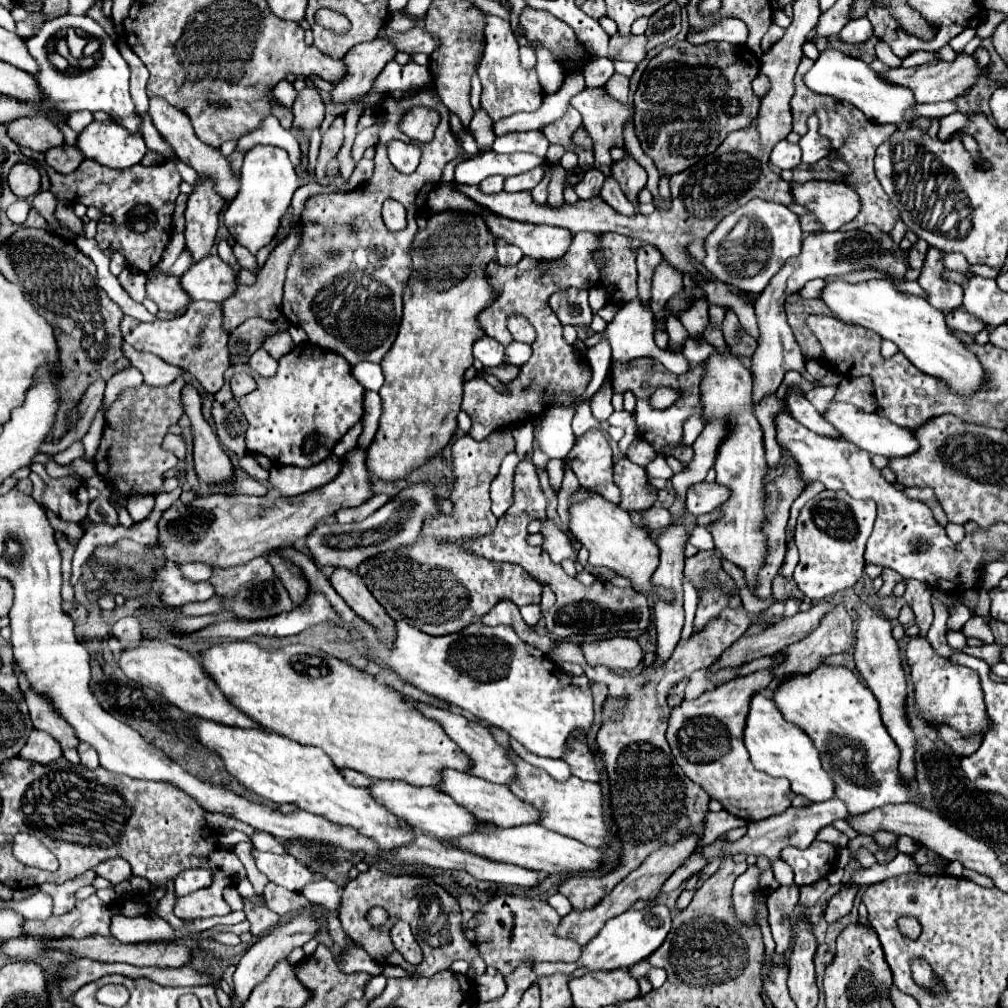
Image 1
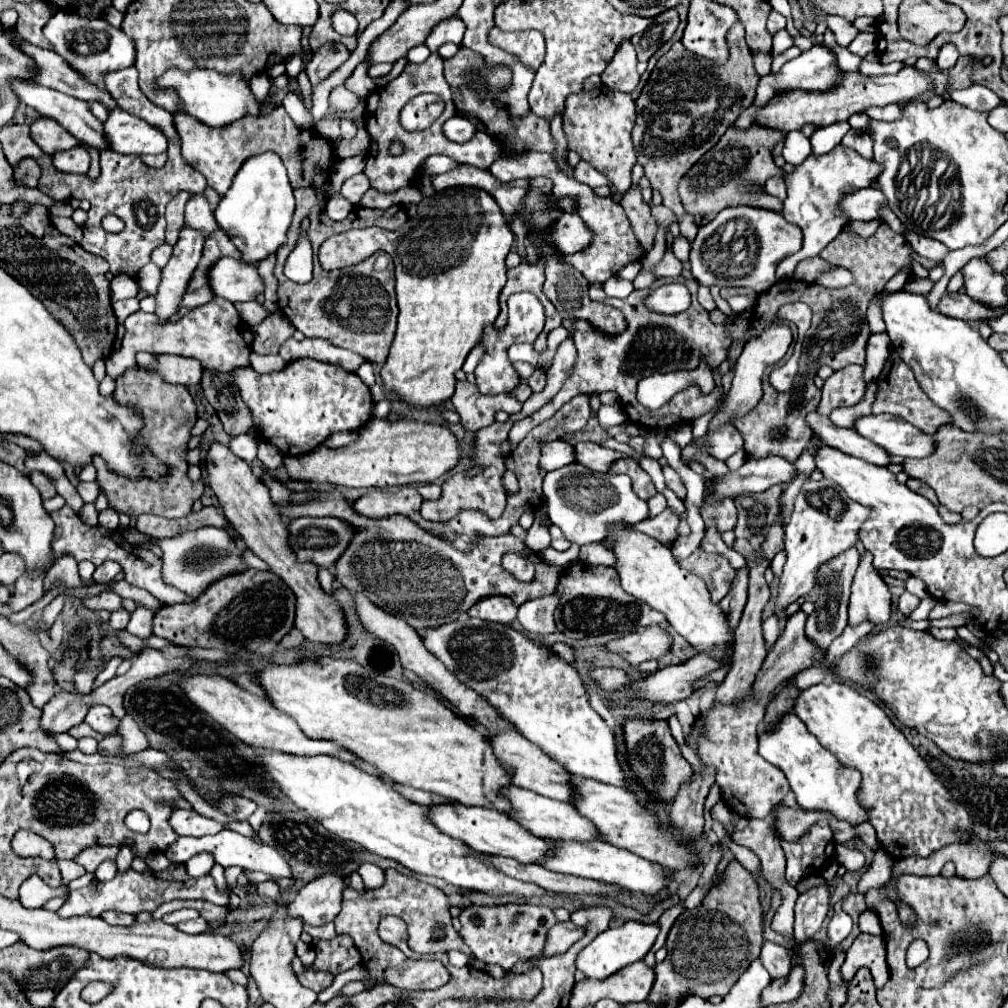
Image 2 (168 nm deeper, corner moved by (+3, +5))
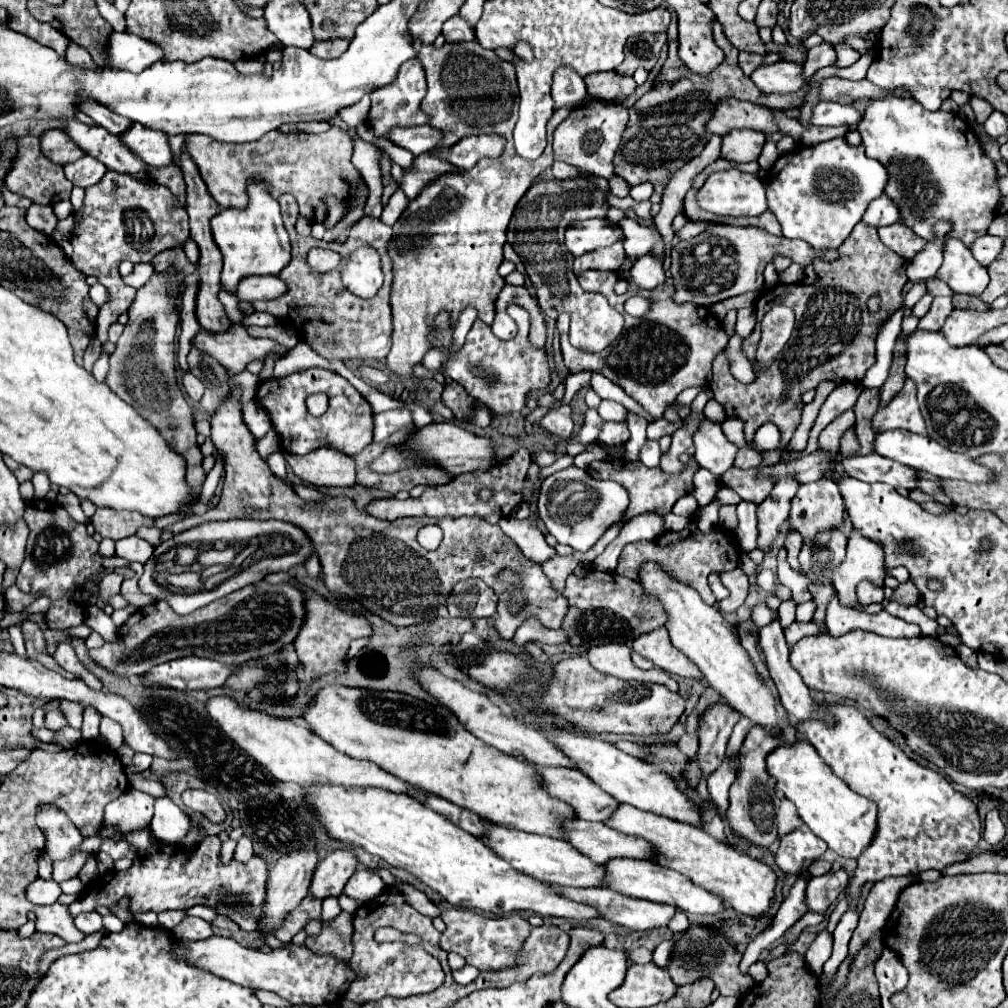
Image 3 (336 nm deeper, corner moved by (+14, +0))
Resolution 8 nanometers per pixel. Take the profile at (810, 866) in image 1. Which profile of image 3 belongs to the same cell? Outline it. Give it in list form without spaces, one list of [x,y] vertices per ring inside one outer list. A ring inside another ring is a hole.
[[[803,824],[801,828],[779,838],[775,862],[787,876],[799,874],[807,860],[821,858],[825,850],[827,850],[827,844]]]

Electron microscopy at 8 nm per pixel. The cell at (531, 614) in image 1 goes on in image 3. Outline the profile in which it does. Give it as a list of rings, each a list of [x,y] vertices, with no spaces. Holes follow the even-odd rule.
[[[529,616],[515,632],[513,642],[523,646],[527,642],[543,642],[543,644],[565,644],[565,632],[545,628],[535,616]]]

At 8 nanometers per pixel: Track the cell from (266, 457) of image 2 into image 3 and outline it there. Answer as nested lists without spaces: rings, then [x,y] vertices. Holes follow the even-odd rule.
[[[269,430],[269,432],[257,442],[257,452],[259,452],[259,456],[261,456],[263,460],[267,460],[269,454],[277,452],[279,448],[281,448],[281,444],[277,444],[277,432],[273,432],[273,430]]]

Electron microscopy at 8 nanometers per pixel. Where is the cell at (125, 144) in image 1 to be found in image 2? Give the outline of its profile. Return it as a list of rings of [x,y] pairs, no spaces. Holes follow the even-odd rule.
[[[120,107],[110,111],[104,129],[110,149],[122,155],[158,155],[168,149],[168,139],[158,127]]]

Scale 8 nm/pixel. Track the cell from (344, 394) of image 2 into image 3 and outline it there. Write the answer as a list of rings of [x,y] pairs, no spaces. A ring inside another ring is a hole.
[[[309,368],[309,370],[301,370],[301,372],[295,372],[295,374],[289,374],[285,378],[271,378],[271,380],[265,380],[259,384],[259,390],[257,390],[257,402],[267,410],[269,418],[271,418],[271,424],[275,428],[275,432],[279,434],[281,438],[281,450],[287,452],[287,454],[307,454],[323,444],[329,444],[329,446],[335,446],[337,450],[341,450],[343,454],[359,454],[365,446],[371,444],[373,440],[373,412],[371,412],[371,406],[367,404],[367,400],[339,374],[331,372],[331,370],[323,370],[323,368]],[[317,392],[325,392],[329,396],[329,408],[323,416],[315,418],[307,412],[307,406],[305,406],[305,400],[307,396],[311,394],[317,394]]]

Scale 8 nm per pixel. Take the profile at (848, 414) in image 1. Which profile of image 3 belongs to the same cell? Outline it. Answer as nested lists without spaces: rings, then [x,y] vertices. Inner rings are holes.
[[[885,430],[885,432],[877,432],[875,440],[873,440],[873,452],[891,458],[895,462],[907,464],[915,470],[923,470],[929,472],[933,476],[939,478],[955,478],[955,480],[967,480],[967,482],[989,482],[993,476],[985,466],[975,464],[969,456],[965,454],[957,454],[951,452],[949,448],[937,444],[935,440],[931,440],[929,436],[917,436],[913,432],[907,430]]]

